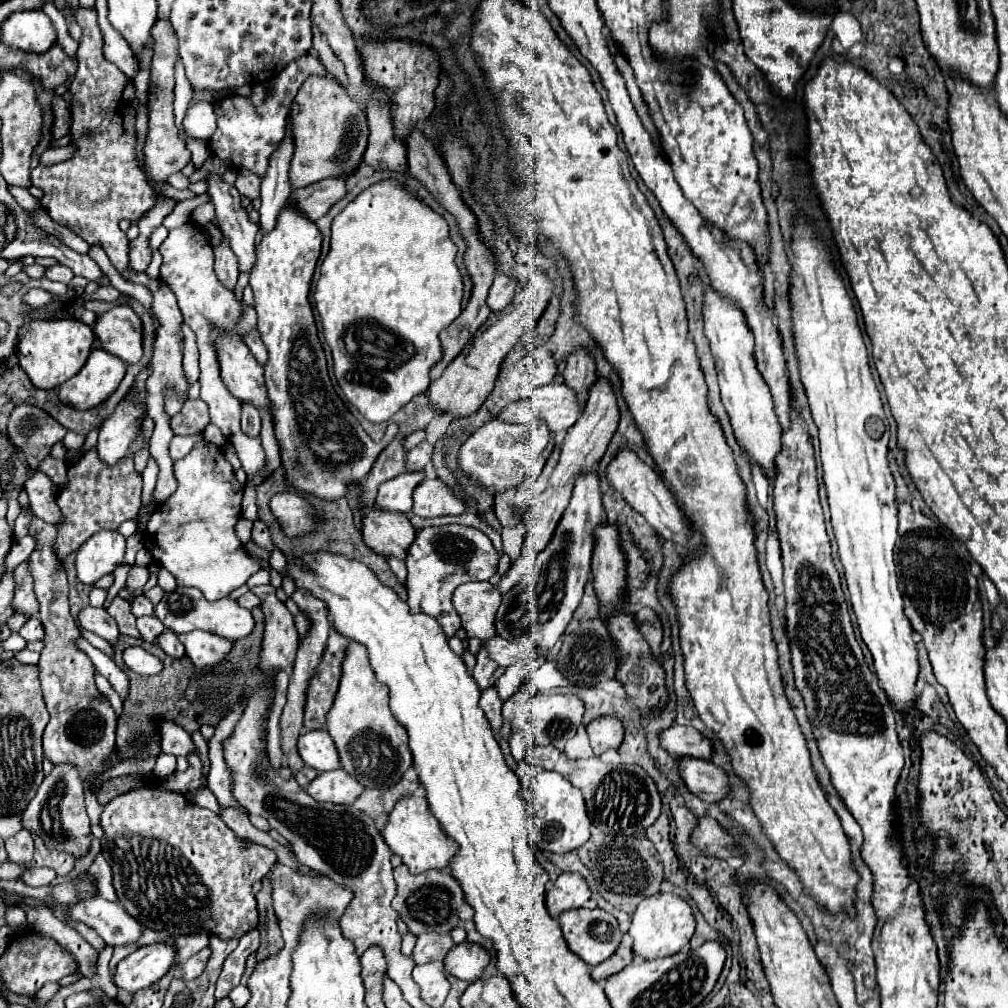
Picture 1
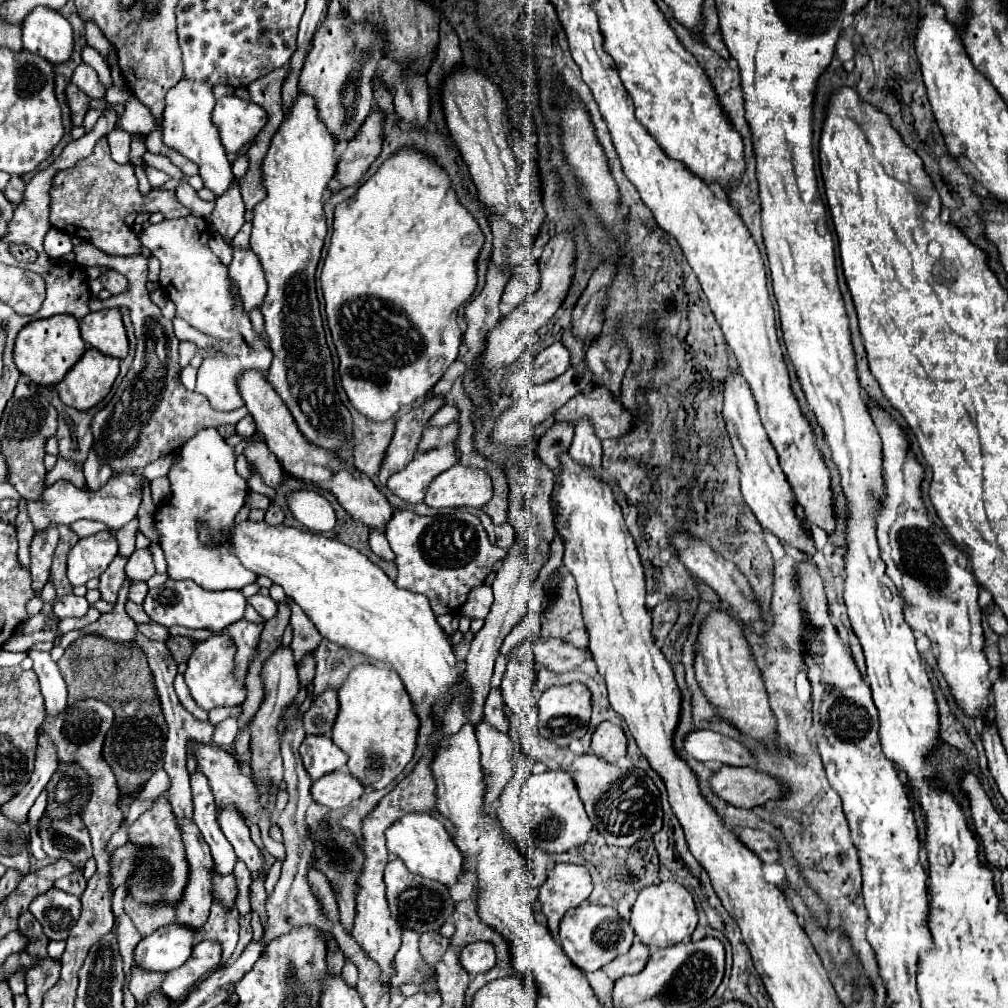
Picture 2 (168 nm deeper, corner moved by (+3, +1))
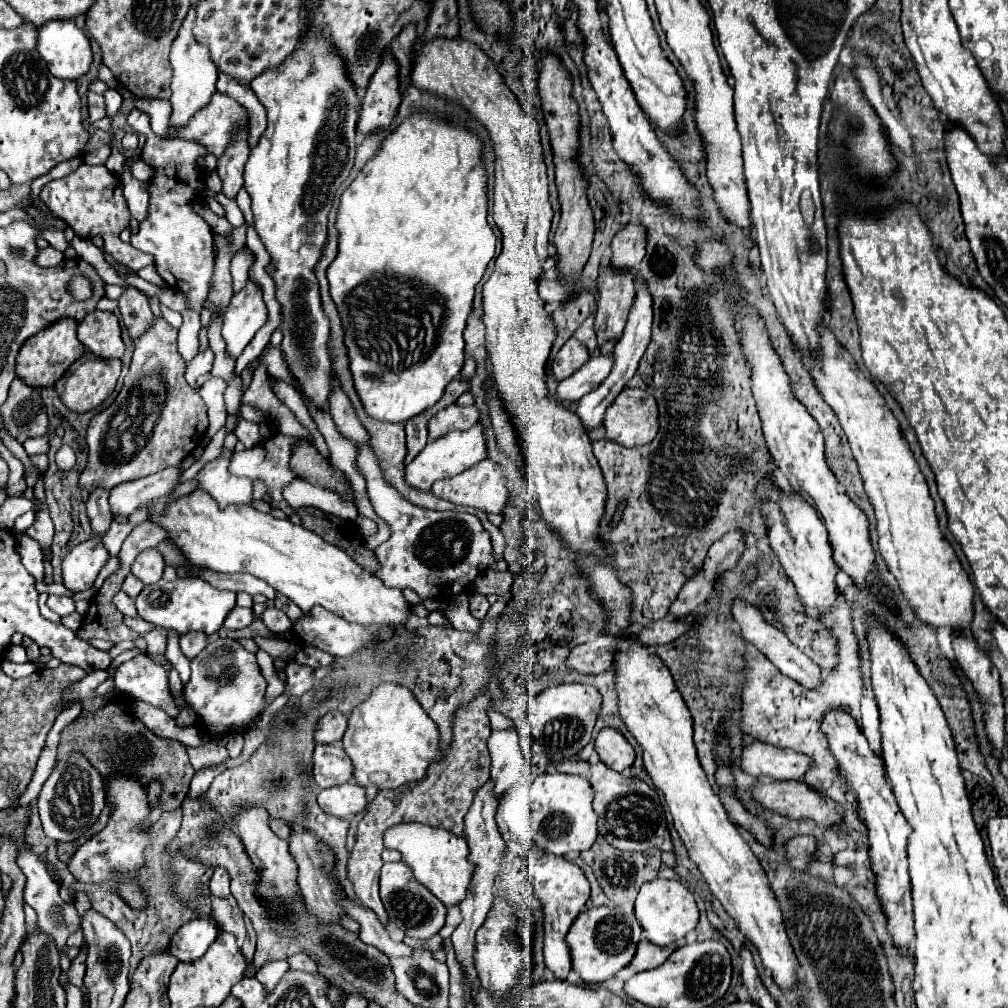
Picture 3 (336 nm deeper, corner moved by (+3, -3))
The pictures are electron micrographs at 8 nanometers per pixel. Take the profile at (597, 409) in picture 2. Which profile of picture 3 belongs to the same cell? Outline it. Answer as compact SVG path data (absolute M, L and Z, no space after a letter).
M623 388L605 412L607 438L623 446L647 444L657 436L659 414L651 394L637 388Z

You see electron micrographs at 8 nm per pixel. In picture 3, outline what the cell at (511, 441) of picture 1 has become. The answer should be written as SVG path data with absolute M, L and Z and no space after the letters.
M599 354L593 356L585 366L581 366L573 376L565 378L557 386L557 400L563 404L571 404L575 400L581 400L587 392L595 390L611 372L613 368L613 354Z

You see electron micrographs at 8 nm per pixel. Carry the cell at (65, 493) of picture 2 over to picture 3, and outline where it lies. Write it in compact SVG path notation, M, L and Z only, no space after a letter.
M173 466L173 468L165 468L157 474L115 486L109 494L111 512L129 516L143 504L163 498L163 496L169 496L175 490L175 486L179 484L181 472L183 470L179 466Z

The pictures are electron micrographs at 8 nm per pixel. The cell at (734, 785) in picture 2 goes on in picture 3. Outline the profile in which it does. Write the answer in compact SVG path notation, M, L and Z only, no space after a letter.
M801 780L787 782L757 782L753 788L755 800L787 818L811 818L819 826L827 828L831 824L839 824L843 816L837 812L837 804L831 798L819 796L811 786Z

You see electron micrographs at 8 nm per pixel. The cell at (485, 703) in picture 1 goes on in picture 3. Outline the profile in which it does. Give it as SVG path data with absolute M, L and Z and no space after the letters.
M487 782L485 786L481 786L475 794L475 800L465 816L465 838L467 844L471 848L471 862L477 864L475 876L471 880L471 888L467 892L467 898L463 900L463 904L459 904L461 914L463 914L463 922L455 928L451 940L453 940L453 948L457 954L457 960L461 960L461 968L463 968L463 984L467 984L467 1002L475 1002L477 992L481 988L479 984L479 974L475 972L475 932L481 928L481 924L485 922L485 916L491 908L493 902L493 886L495 886L495 876L499 874L501 868L501 860L503 860L503 852L505 852L505 842L499 836L499 828L495 824L495 812L497 812L497 798L491 792L491 784Z

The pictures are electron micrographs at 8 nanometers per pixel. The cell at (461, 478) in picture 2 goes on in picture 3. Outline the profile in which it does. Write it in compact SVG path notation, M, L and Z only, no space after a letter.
M483 460L481 464L471 466L469 470L453 476L453 478L445 478L445 480L437 480L431 488L431 492L439 498L445 498L453 504L461 504L461 506L471 506L471 508L479 508L483 512L493 512L493 514L501 514L503 508L507 506L507 500L511 496L509 488L507 488L507 478L503 468L493 462L493 460Z

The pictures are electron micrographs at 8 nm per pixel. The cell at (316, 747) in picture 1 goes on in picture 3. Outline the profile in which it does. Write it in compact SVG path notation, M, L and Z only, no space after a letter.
M317 744L313 754L313 778L319 788L347 784L353 778L353 762L341 744Z

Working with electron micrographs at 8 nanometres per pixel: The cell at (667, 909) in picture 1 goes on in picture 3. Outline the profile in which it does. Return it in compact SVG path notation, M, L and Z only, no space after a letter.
M655 878L641 886L635 902L635 916L641 928L647 932L647 938L659 946L681 942L685 934L693 930L699 922L699 910L689 888L679 884L679 880L663 880L663 878Z

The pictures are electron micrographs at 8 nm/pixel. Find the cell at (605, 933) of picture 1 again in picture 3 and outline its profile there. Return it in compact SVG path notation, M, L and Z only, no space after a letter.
M585 908L577 920L571 924L567 934L567 944L571 948L573 970L579 972L585 984L599 984L613 978L621 968L625 968L637 950L641 940L641 926L635 922L635 914L621 914L611 908Z

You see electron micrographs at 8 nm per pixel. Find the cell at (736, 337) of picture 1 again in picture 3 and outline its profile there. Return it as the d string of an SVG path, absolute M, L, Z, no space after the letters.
M763 480L757 486L759 494L767 496L767 502L763 506L763 514L769 520L769 542L773 552L779 556L779 562L785 570L785 574L795 584L801 600L805 606L815 612L817 616L823 616L835 608L837 594L841 592L837 586L837 564L833 560L833 548L827 538L827 528L823 528L823 522L815 514L815 510L799 502L797 494L787 494L777 488L769 480Z

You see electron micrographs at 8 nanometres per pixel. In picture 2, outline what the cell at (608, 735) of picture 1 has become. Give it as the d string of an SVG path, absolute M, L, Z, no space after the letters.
M601 722L593 732L591 750L595 756L599 756L611 764L617 762L627 750L627 740L625 740L623 728L617 724L611 724L611 722Z

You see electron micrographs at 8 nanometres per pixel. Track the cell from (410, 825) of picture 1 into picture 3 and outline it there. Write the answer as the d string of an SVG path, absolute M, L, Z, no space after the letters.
M399 824L385 832L385 848L399 850L403 854L403 862L413 868L415 880L431 890L445 906L457 906L465 900L475 864L469 862L469 846L459 836L425 824Z

